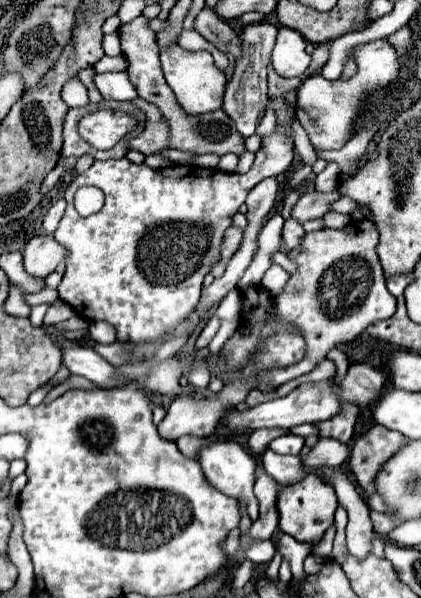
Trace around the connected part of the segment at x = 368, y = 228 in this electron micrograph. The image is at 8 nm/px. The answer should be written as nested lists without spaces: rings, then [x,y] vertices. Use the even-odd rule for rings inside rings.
[[[363,219],[353,221],[343,229],[319,229],[307,233],[301,245],[287,253],[289,259],[297,263],[297,271],[291,273],[285,291],[275,299],[275,309],[281,315],[281,321],[303,331],[307,355],[297,365],[267,373],[271,385],[279,387],[289,379],[309,373],[327,351],[353,343],[369,325],[395,313],[395,297],[385,287],[381,263],[375,253],[377,241],[377,227],[369,219]],[[321,233],[331,233],[331,249],[325,249],[325,237],[321,237]]]

